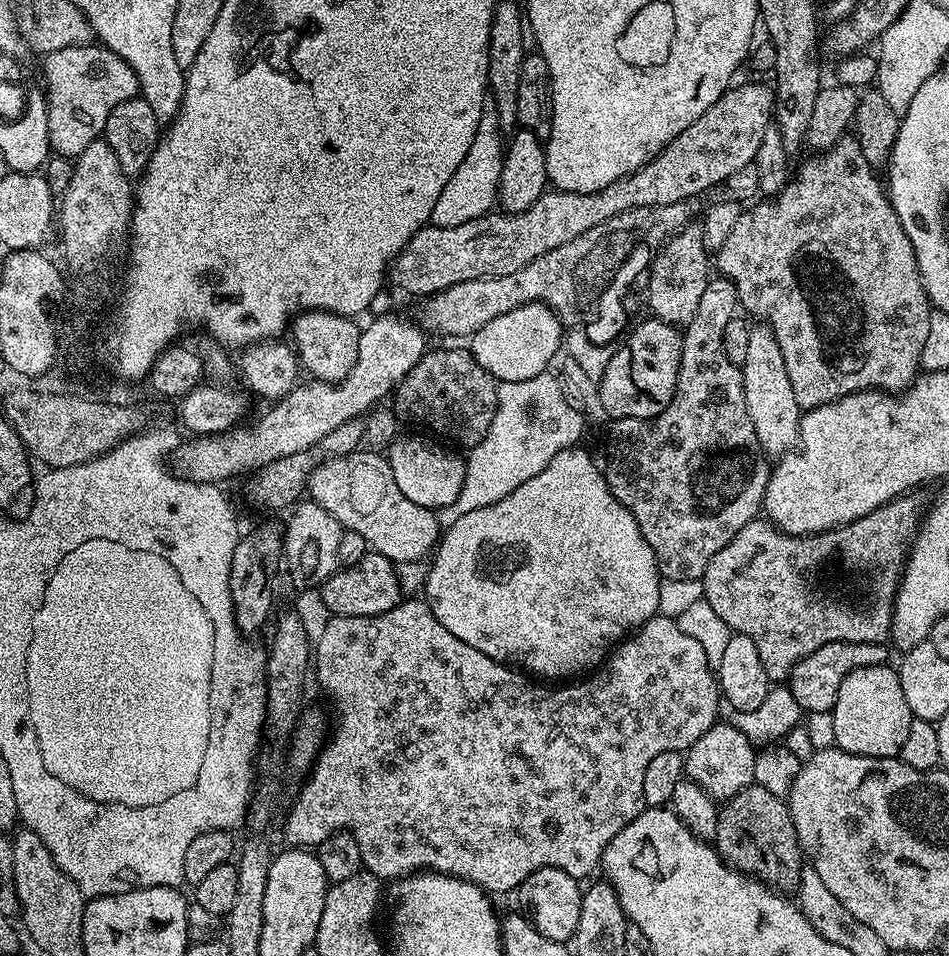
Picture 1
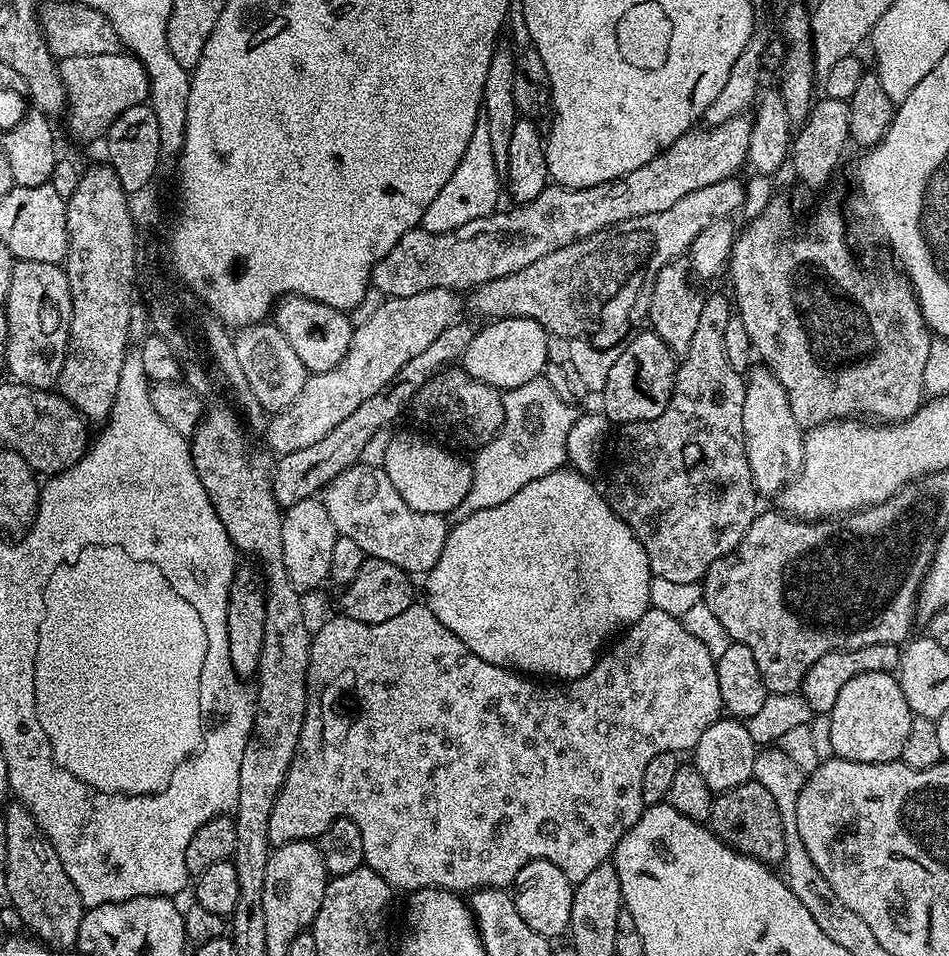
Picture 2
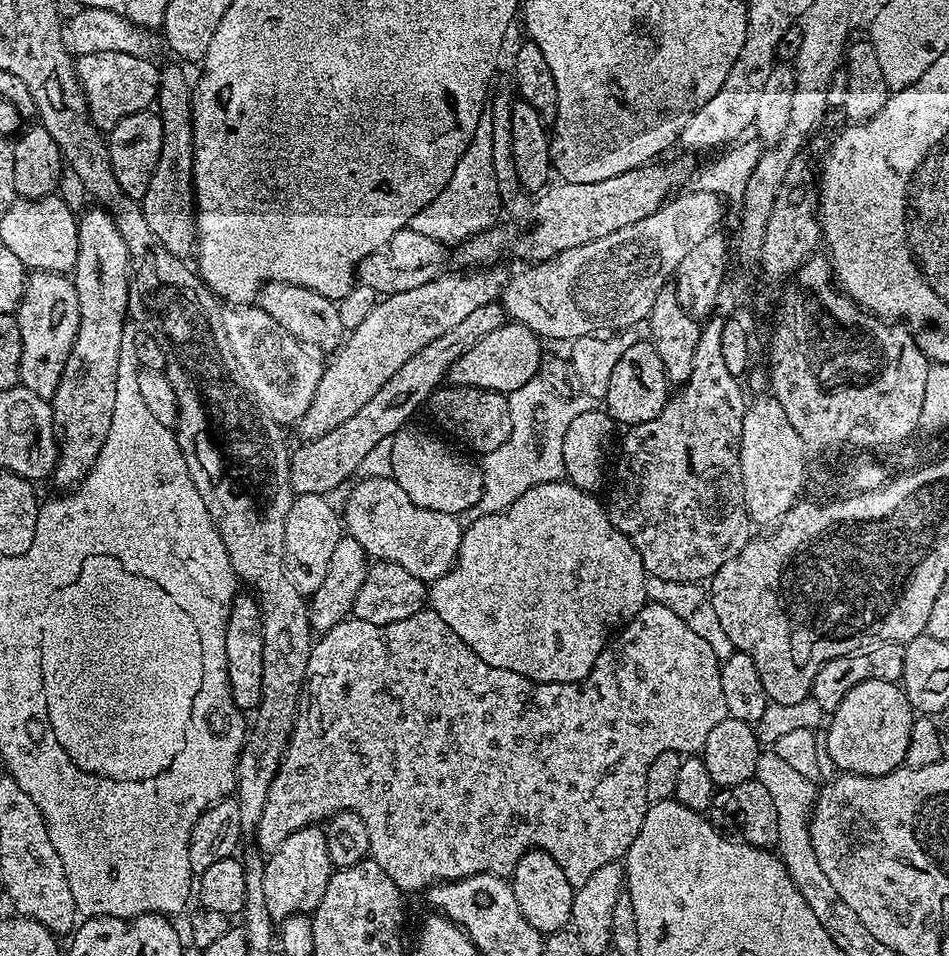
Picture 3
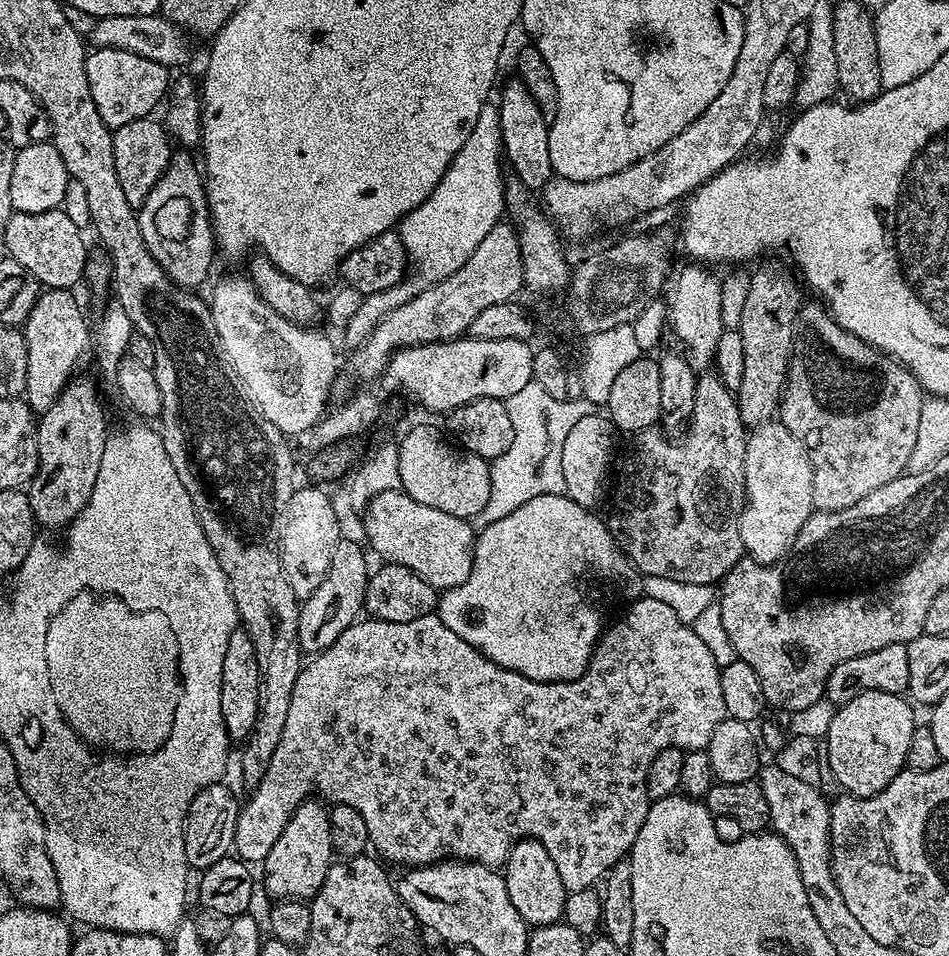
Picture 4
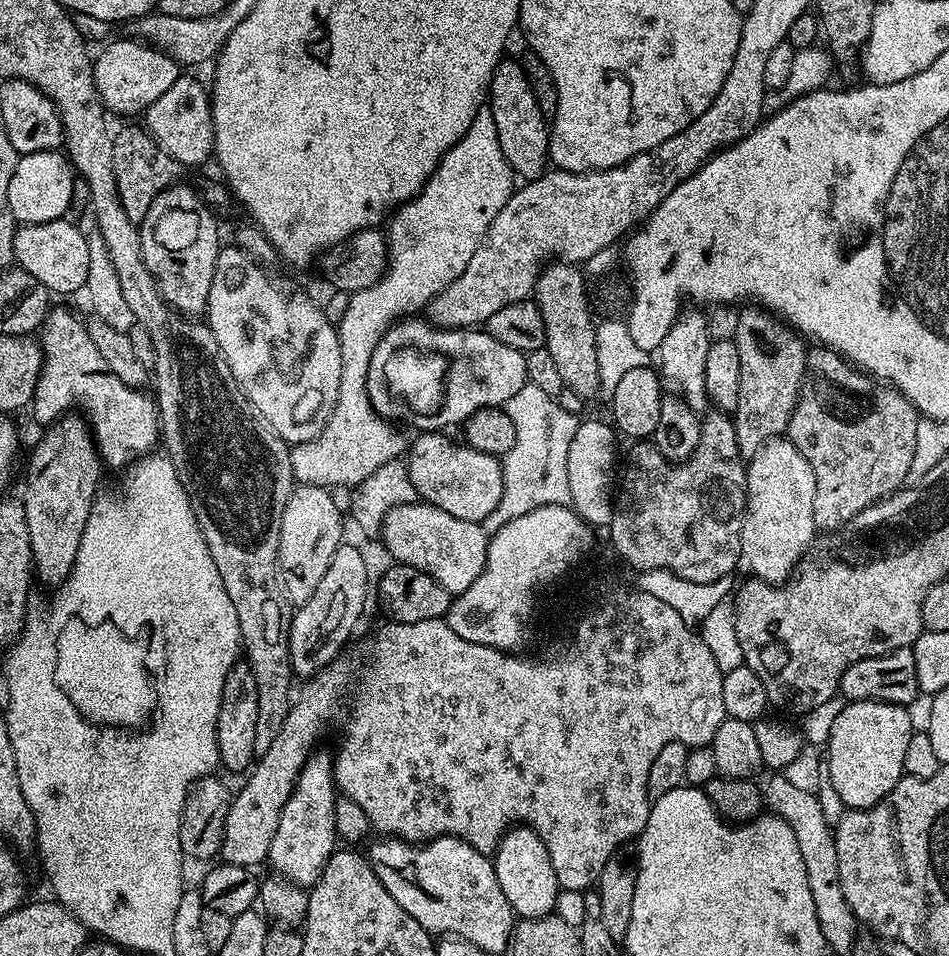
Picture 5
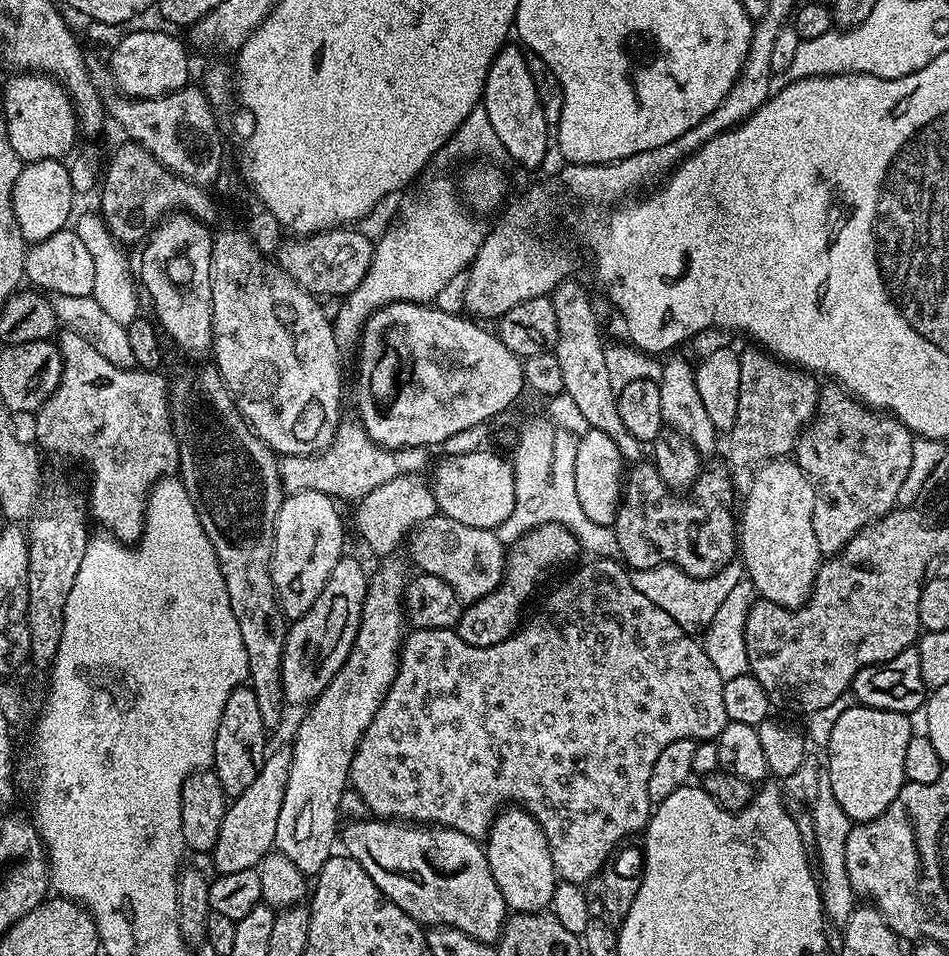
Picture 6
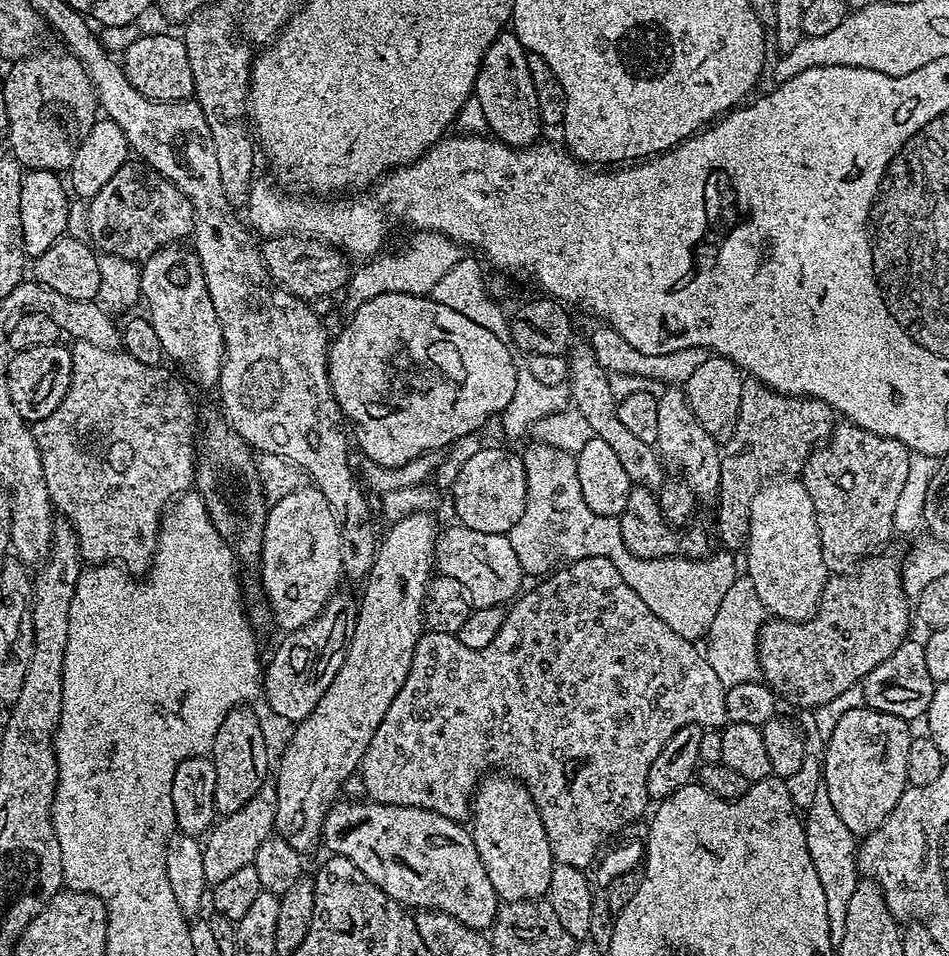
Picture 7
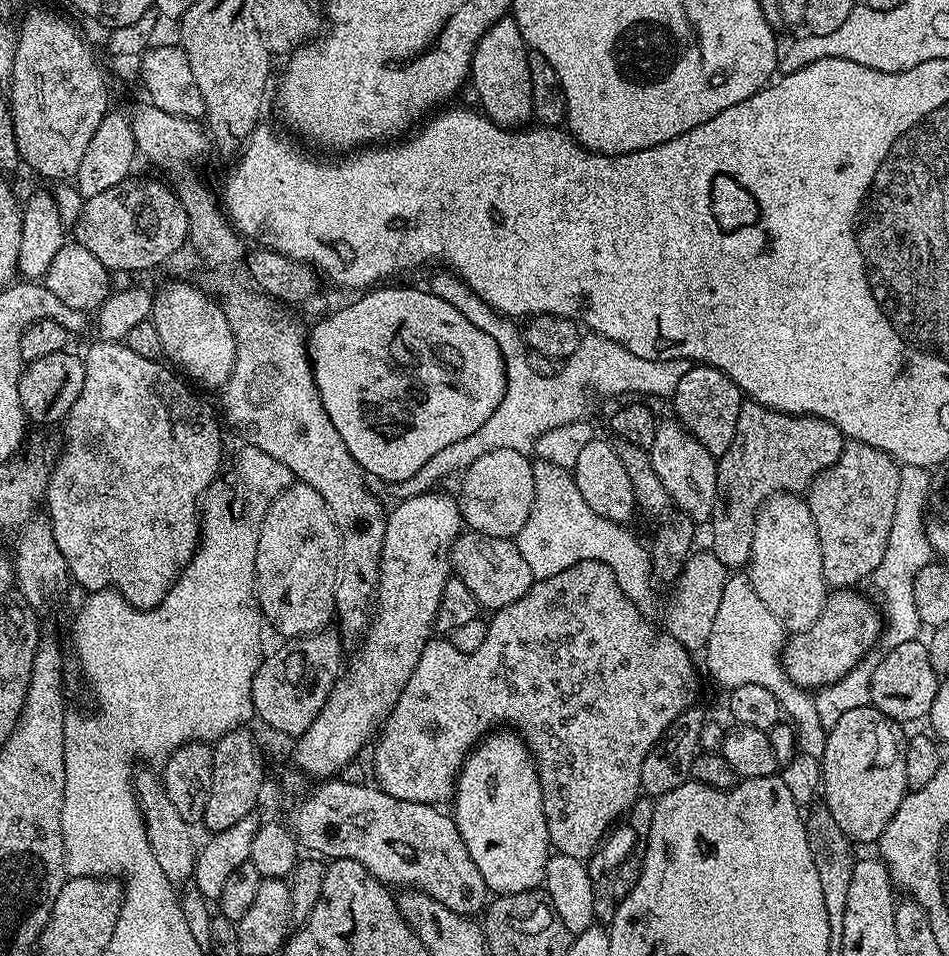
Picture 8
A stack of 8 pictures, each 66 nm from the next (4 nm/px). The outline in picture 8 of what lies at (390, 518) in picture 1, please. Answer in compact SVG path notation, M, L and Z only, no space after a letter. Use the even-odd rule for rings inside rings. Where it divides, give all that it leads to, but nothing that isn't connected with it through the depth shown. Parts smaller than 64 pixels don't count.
M471 530L465 531L452 545L452 567L455 575L470 586L470 594L474 594L484 610L505 608L510 602L518 602L518 598L525 596L534 583L530 566L526 566L512 540L481 536Z

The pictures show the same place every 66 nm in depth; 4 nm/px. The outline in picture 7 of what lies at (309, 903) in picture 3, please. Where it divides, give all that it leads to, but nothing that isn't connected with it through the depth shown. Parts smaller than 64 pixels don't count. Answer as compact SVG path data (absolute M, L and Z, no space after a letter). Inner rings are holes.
M431 511L411 513L395 521L385 536L383 533L372 568L362 584L364 597L358 600L354 612L354 627L350 632L342 666L338 674L334 674L334 682L326 686L326 694L318 698L318 706L314 706L314 710L310 710L310 714L306 714L306 718L293 727L296 729L284 748L284 757L277 768L275 765L275 831L301 854L314 851L316 844L318 848L324 834L324 819L334 801L341 795L341 784L358 772L360 759L370 746L370 738L374 738L374 730L378 730L382 718L386 718L390 702L394 702L402 682L406 682L406 674L410 674L414 646L418 646L426 631L424 599L428 597L428 586L434 575L438 527L432 521L432 515Z

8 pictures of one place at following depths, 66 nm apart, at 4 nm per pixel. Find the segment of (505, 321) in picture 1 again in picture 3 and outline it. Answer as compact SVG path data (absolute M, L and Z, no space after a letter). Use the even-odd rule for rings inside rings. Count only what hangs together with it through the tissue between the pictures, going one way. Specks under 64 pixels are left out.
M506 322L494 334L486 334L478 346L470 346L466 354L454 365L450 373L451 379L460 386L469 388L485 388L505 394L518 390L518 386L526 386L526 382L537 379L542 355L541 337L531 332L526 326L515 322Z

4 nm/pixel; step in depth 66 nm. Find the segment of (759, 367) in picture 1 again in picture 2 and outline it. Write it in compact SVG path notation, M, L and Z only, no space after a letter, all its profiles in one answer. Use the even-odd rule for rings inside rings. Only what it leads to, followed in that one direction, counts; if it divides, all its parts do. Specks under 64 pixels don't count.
M767 366L753 367L747 373L742 406L742 430L744 445L752 471L752 481L761 497L772 496L784 491L788 481L804 465L804 437L794 414L790 410L790 398L782 390L782 382Z

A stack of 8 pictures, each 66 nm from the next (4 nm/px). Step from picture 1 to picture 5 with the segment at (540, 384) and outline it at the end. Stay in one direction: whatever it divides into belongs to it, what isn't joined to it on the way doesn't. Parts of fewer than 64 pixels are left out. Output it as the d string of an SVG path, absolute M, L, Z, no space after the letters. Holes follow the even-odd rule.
M525 383L506 405L510 422L514 422L514 446L502 458L502 498L482 522L485 532L498 531L503 524L536 508L567 505L570 486L566 482L566 453L578 423L577 413L567 412L559 399Z

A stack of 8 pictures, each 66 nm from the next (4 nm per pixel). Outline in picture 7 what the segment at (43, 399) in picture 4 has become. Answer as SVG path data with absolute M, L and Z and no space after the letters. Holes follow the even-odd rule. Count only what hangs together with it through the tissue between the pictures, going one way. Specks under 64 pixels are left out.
M81 340L75 341L71 345L71 350L72 381L70 390L66 390L66 398L62 398L62 406L58 406L58 410L54 410L50 418L35 421L31 425L32 436L36 439L42 458L42 474L46 482L48 499L52 501L53 509L76 531L80 543L80 555L89 565L115 564L129 574L144 574L151 569L152 557L156 555L156 537L160 535L160 521L166 509L173 501L180 498L175 496L180 496L187 488L193 487L196 478L198 420L196 424L196 408L192 405L191 394L188 393L189 385L175 371L167 372L167 367L164 366L158 368L146 366L138 362L138 358L130 358L130 354L123 350L94 346L90 342Z

